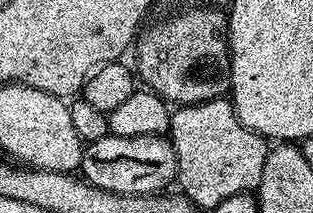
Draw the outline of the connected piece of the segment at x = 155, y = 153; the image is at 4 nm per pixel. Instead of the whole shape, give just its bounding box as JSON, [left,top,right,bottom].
[81,134,178,194]

